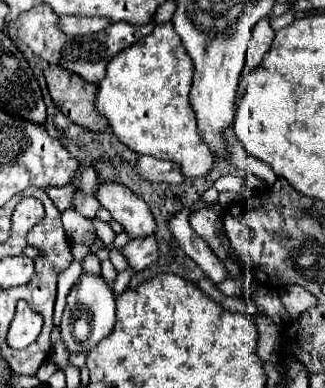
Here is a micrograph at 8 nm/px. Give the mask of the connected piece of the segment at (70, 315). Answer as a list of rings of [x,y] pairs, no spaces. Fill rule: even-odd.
[[[83,271],[81,277],[71,287],[71,293],[67,297],[67,307],[65,307],[63,319],[61,319],[61,335],[63,335],[67,349],[69,351],[89,351],[93,345],[97,345],[101,339],[105,339],[111,333],[113,325],[115,325],[115,297],[111,287],[105,283],[101,273]],[[79,315],[89,317],[89,337],[85,341],[75,339],[75,335],[73,335],[73,325]]]

